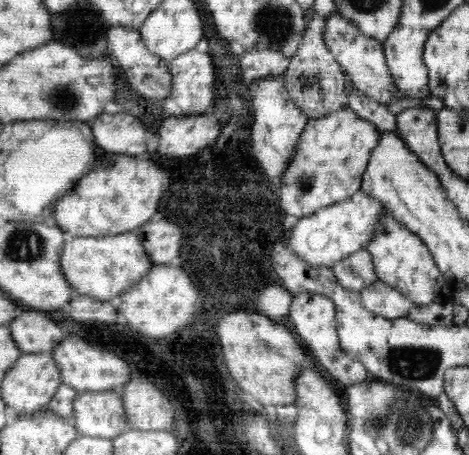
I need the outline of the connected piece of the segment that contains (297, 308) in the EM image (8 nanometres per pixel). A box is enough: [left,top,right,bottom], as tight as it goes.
[289,293,372,387]

